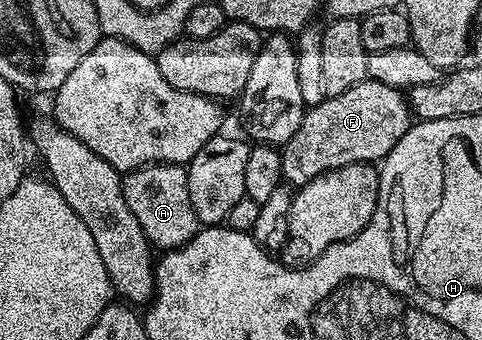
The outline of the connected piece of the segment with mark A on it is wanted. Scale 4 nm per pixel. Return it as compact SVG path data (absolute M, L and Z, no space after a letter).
M158 162L130 170L122 177L123 200L127 200L127 208L135 212L135 220L139 220L139 228L143 228L150 247L158 251L179 249L192 240L199 229L195 208L191 208L191 192L187 188L188 175L188 169L184 165Z

